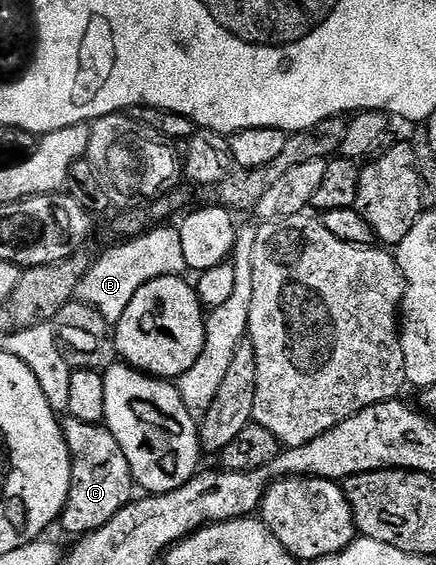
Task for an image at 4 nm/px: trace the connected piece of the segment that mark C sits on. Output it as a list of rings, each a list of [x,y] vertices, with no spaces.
[[[70,417],[64,418],[62,424],[63,436],[71,454],[71,484],[65,509],[57,523],[60,528],[63,526],[65,534],[82,537],[113,521],[113,517],[117,517],[117,513],[121,513],[121,509],[132,502],[137,484],[131,475],[125,449],[117,445],[117,437],[113,437],[105,425],[77,421]]]

